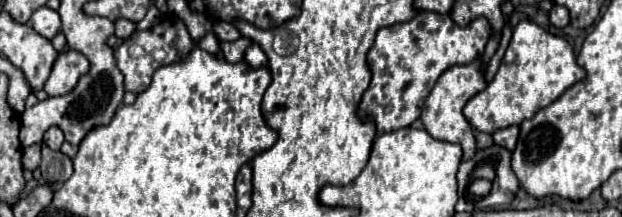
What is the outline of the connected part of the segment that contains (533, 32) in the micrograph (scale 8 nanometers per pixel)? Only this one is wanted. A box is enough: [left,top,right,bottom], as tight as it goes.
[463,20,585,134]

